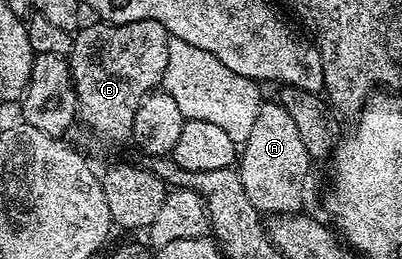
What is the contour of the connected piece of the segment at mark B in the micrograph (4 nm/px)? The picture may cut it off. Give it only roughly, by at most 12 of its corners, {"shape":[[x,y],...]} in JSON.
{"shape":[[156,20],[94,21],[68,56],[77,118],[132,136],[172,36]]}

